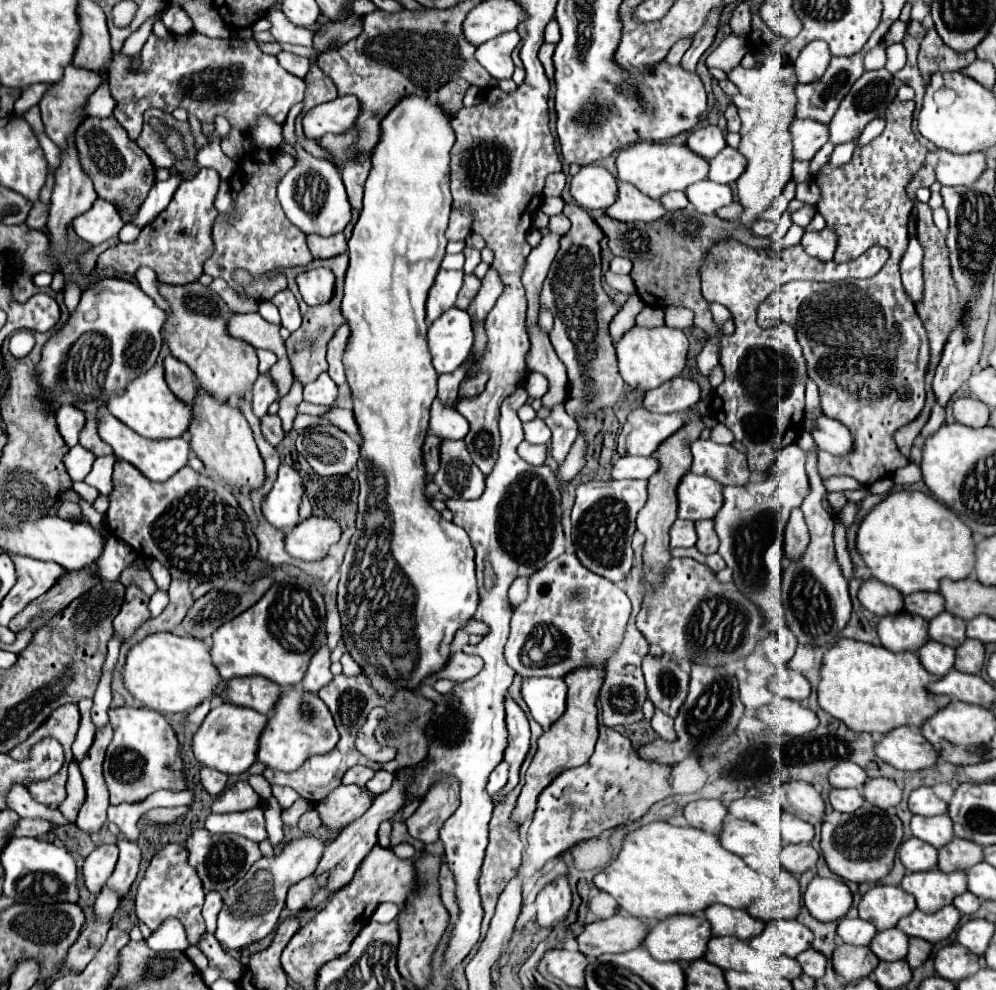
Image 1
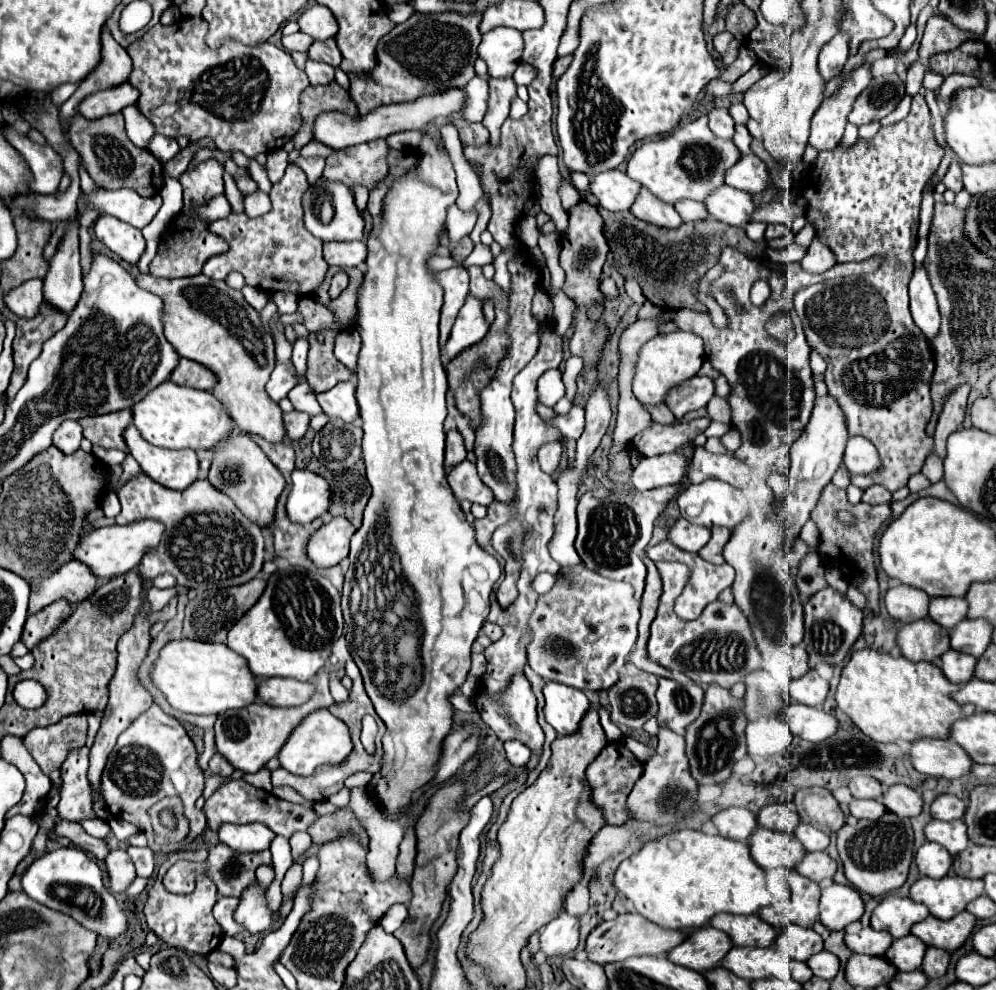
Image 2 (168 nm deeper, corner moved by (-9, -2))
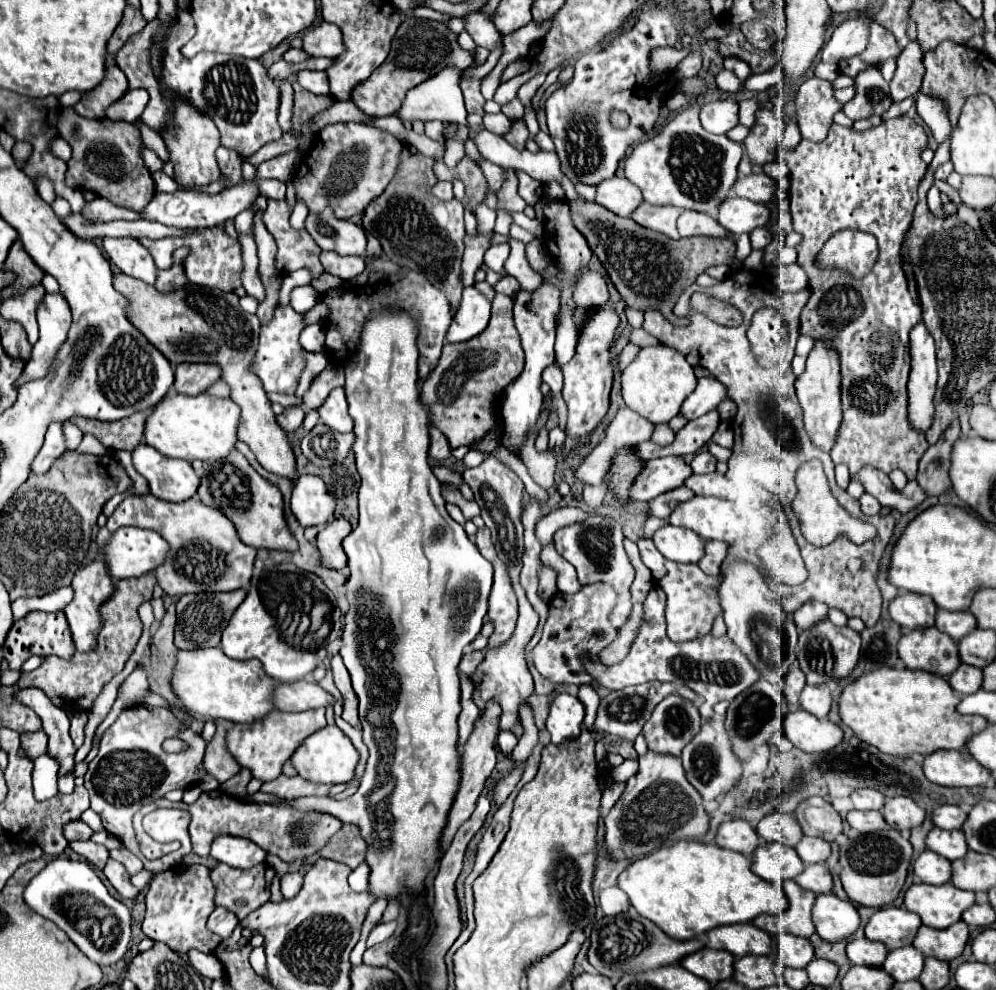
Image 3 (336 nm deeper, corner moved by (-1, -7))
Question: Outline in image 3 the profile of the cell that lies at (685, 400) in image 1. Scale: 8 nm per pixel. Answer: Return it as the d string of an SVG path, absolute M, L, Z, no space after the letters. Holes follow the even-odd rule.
M701 377L695 391L685 399L681 415L687 419L697 419L717 409L717 405L725 399L727 399L727 389L721 381L717 381L715 377Z

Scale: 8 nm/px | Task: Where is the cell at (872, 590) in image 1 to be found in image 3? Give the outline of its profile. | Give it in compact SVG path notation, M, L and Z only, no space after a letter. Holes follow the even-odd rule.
M905 591L891 601L889 613L891 613L891 619L897 621L901 627L921 629L921 627L935 625L937 605L927 595L917 595L917 593Z

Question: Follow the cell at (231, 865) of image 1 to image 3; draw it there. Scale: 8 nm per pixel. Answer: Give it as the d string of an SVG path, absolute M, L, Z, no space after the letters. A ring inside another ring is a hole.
M219 863L211 871L211 879L217 889L215 905L233 911L239 919L247 917L269 899L271 867L267 863L251 867L249 871Z

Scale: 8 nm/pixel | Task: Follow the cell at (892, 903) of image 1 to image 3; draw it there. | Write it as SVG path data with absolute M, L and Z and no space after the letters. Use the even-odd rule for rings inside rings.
M885 907L869 919L865 927L865 937L869 941L883 943L887 949L897 949L911 945L919 927L919 915L901 907Z

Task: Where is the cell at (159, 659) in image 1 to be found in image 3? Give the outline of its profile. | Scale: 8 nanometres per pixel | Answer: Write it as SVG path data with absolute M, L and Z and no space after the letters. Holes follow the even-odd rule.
M219 647L199 651L179 651L173 673L173 689L185 711L191 715L227 719L233 723L253 723L275 711L273 691L279 685L263 671L261 661L229 659Z

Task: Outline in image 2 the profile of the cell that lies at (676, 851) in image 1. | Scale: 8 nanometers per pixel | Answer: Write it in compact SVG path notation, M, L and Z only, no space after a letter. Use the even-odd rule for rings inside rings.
M677 830L669 832L653 842L643 844L643 848L631 858L623 860L615 870L613 886L633 902L635 910L647 920L671 928L671 930L693 930L707 926L709 920L719 912L729 914L755 914L759 908L771 904L771 894L765 886L763 870L751 860L747 842L737 842L723 836L707 836L699 830Z

